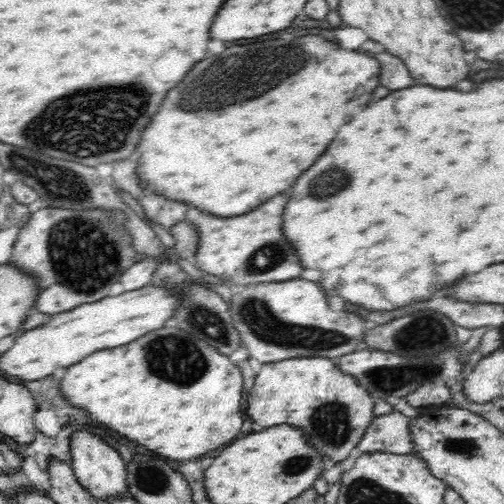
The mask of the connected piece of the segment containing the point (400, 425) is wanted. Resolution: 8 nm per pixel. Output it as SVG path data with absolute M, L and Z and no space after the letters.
M390 407L390 410L382 412L380 415L376 415L374 420L370 422L368 428L362 434L360 442L357 447L362 452L376 452L376 451L395 451L396 454L406 454L406 452L414 451L415 444L413 441L413 421L408 418L406 414L402 414L399 410L395 410L394 407Z

